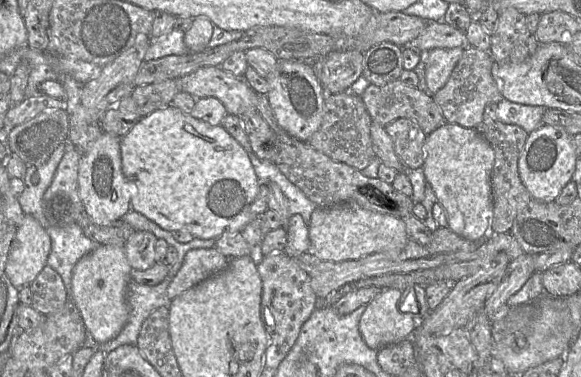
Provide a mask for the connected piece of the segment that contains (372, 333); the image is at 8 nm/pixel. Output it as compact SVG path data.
M396 288L383 290L367 304L359 323L365 343L374 350L412 339L419 319L402 304L403 292Z

